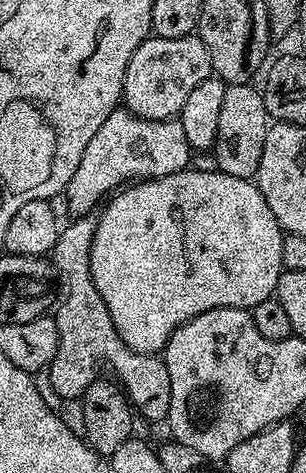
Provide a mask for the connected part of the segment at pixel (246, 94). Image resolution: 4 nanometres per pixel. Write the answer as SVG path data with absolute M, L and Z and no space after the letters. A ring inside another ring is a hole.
M230 84L224 92L224 104L220 108L220 128L216 128L216 141L212 157L221 173L236 180L250 180L260 168L260 152L264 152L264 136L268 129L268 115L264 100L250 84Z

